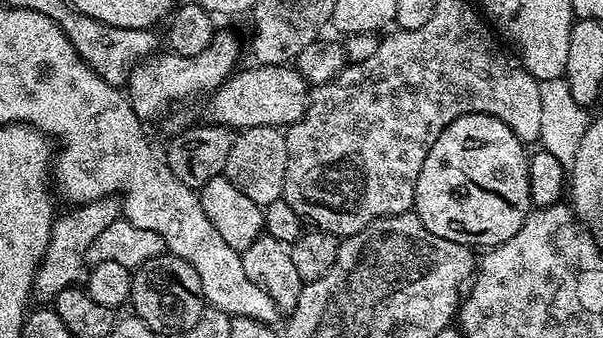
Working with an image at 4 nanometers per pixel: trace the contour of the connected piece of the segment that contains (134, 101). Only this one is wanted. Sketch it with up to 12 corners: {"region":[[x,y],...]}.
{"region":[[214,32],[207,51],[138,61],[127,96],[142,123],[209,95],[238,68],[241,41]]}

